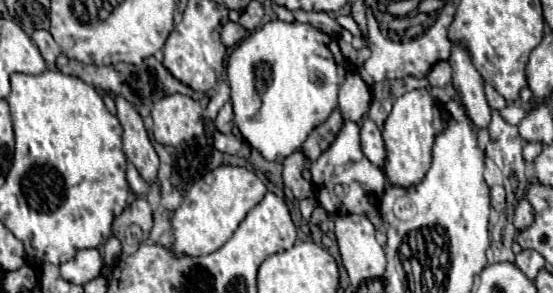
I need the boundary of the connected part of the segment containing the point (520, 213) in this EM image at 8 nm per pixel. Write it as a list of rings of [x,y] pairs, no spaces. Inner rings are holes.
[[[522,198],[516,206],[516,212],[514,212],[514,226],[518,230],[526,230],[534,224],[534,210],[530,206],[530,202],[526,198]]]

